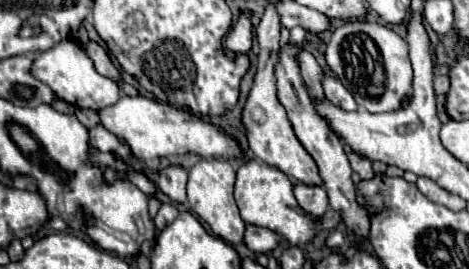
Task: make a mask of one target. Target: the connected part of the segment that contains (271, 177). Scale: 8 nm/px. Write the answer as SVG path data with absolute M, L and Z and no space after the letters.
M251 157L247 159L239 171L237 171L237 183L235 183L235 201L241 211L241 217L245 223L265 227L287 239L291 245L305 245L311 241L322 229L332 229L341 222L339 213L328 209L320 221L315 221L309 213L305 213L295 195L293 195L293 181L279 169L263 165L259 159Z

